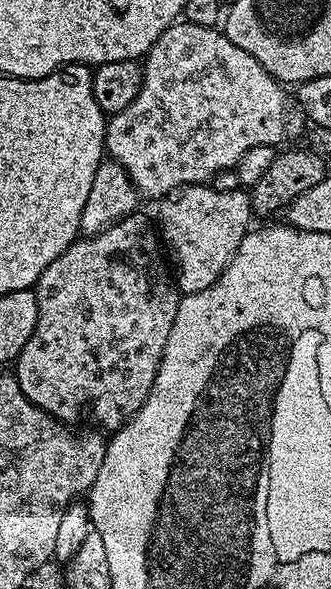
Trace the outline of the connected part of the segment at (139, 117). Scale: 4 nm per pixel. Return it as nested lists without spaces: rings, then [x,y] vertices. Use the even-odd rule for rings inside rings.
[[[181,19],[171,27],[167,27],[167,31],[163,31],[163,35],[159,35],[157,42],[145,54],[141,71],[141,86],[135,95],[135,99],[131,99],[131,103],[127,103],[127,107],[123,107],[123,111],[114,113],[108,118],[105,126],[105,153],[118,165],[125,168],[125,173],[133,181],[133,186],[137,188],[138,194],[142,198],[157,197],[156,199],[164,199],[174,191],[182,190],[185,186],[212,182],[218,173],[224,173],[236,167],[239,159],[251,147],[284,146],[286,144],[284,141],[296,131],[297,124],[300,121],[303,121],[303,117],[291,96],[290,90],[282,82],[277,81],[273,74],[268,73],[256,59],[247,55],[247,51],[243,51],[243,47],[235,47],[235,43],[231,43],[231,39],[227,39],[227,35],[220,28],[199,27],[195,23]]]

